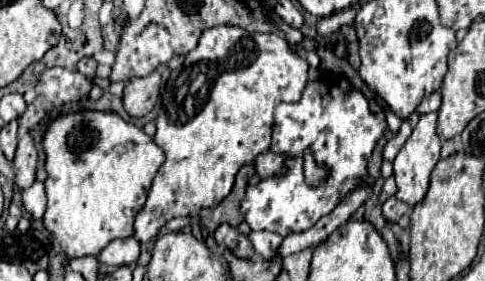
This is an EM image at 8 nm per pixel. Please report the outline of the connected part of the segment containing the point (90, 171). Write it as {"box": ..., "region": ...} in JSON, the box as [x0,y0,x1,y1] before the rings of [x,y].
{"box":[42,110,164,258],"region":[[[78,110],[60,114],[46,124],[42,136],[42,148],[46,154],[46,196],[48,208],[44,214],[44,226],[60,242],[62,252],[68,258],[96,256],[110,240],[128,238],[134,232],[134,216],[144,206],[152,178],[164,162],[164,150],[142,128],[126,122],[116,112]]]}

